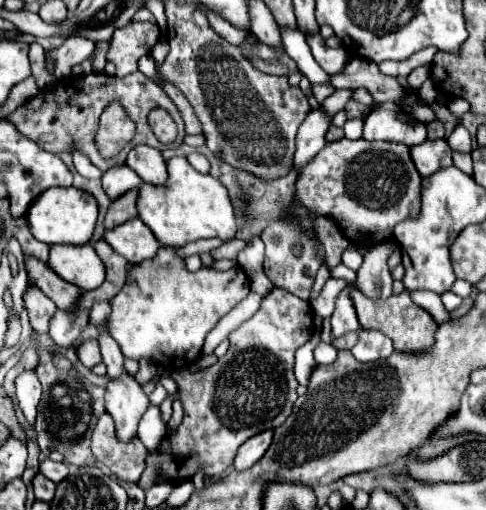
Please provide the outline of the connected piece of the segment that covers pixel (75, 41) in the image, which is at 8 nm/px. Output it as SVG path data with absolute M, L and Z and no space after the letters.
M72 35L72 39L66 39L62 47L52 49L50 57L54 59L54 75L64 77L72 71L74 65L82 63L92 55L94 43L88 43L88 39L80 39L80 35Z

